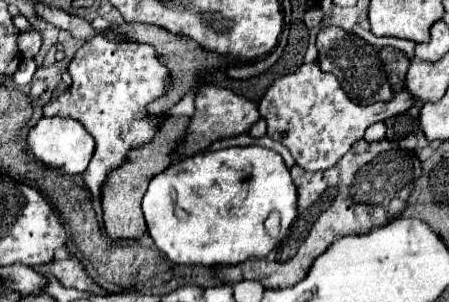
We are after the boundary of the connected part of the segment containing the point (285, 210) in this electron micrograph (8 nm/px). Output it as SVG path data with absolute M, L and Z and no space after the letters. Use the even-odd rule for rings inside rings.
M233 146L217 152L201 152L191 158L179 160L153 178L143 198L147 232L151 234L155 246L171 262L203 264L203 266L237 264L237 262L245 262L245 258L263 258L285 236L285 230L291 226L293 218L297 216L295 206L297 206L297 190L289 176L289 168L285 166L283 158L277 152L261 146L245 146L245 148ZM271 210L280 212L278 240L271 238L264 228L264 222Z

